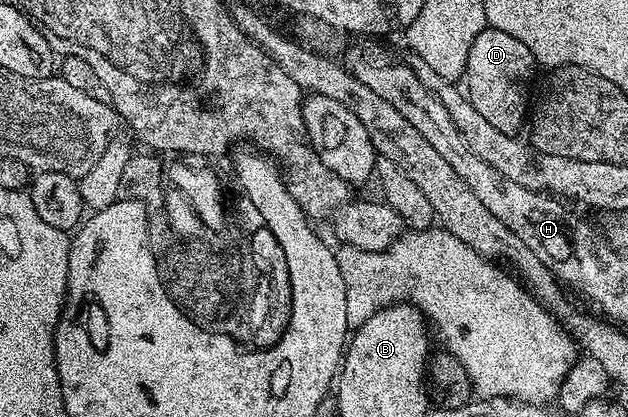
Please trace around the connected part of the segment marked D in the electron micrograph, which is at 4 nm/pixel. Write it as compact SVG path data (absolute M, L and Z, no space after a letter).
M487 25L476 37L476 41L472 41L472 49L468 53L468 65L464 76L464 91L470 96L472 105L476 105L478 112L495 129L500 129L500 133L505 135L517 136L518 130L521 127L523 130L528 119L528 104L532 99L530 82L534 79L534 70L536 70L536 64L532 53L528 53L528 45L516 41L516 37L510 36L509 33L500 33L500 29Z

